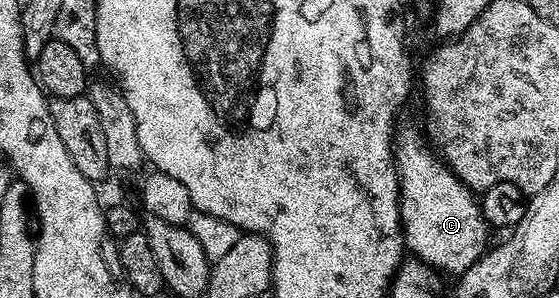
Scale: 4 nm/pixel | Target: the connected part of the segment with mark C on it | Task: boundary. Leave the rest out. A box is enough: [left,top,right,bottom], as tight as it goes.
[395,130,489,271]

